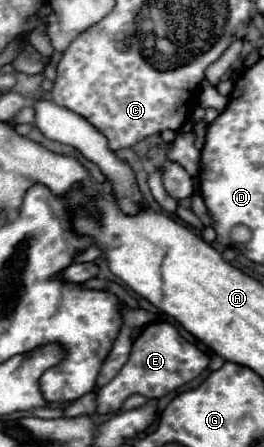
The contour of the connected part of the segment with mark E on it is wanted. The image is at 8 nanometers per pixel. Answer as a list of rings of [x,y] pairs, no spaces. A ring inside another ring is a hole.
[[[151,322],[143,328],[141,336],[135,340],[131,356],[127,364],[119,370],[119,374],[103,388],[97,390],[97,412],[99,414],[115,414],[121,404],[133,396],[141,394],[145,398],[163,398],[169,392],[185,386],[193,378],[197,378],[209,364],[209,356],[203,354],[195,344],[187,342],[175,326],[167,322]]]

